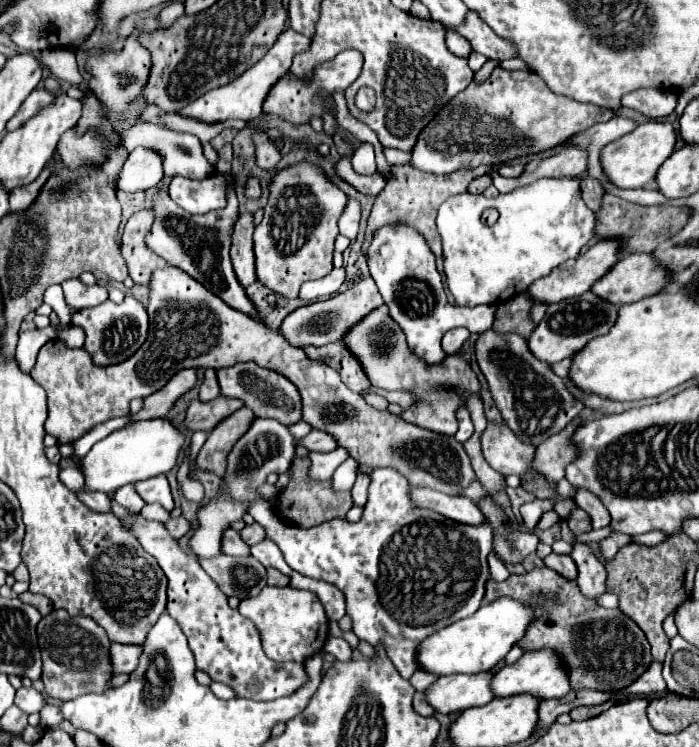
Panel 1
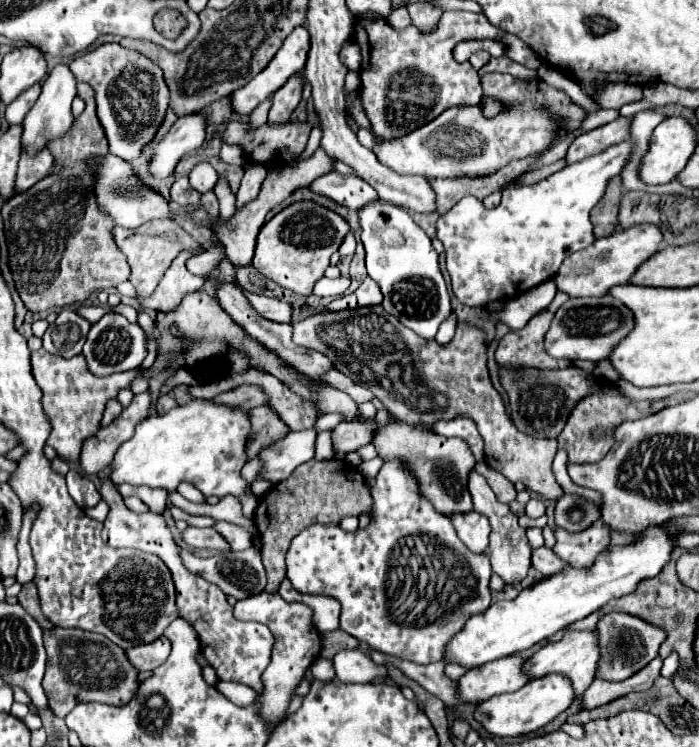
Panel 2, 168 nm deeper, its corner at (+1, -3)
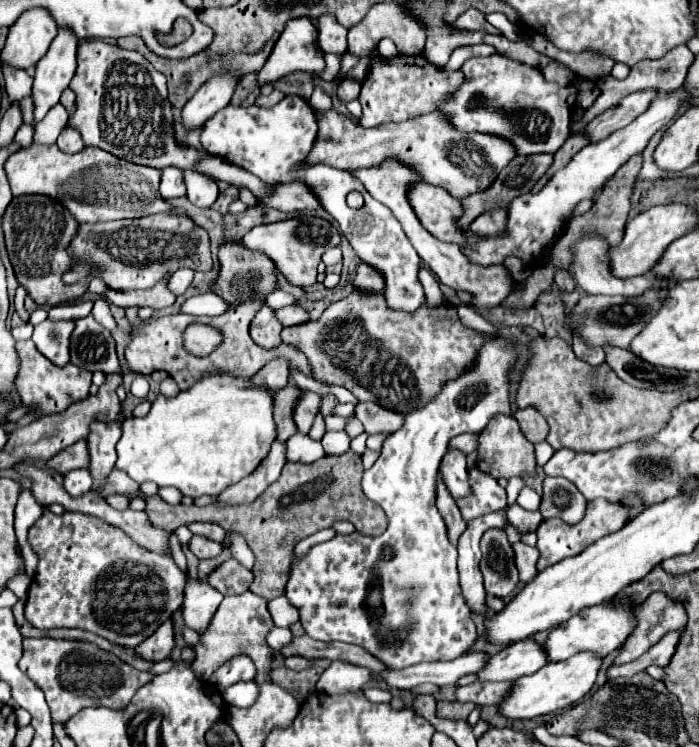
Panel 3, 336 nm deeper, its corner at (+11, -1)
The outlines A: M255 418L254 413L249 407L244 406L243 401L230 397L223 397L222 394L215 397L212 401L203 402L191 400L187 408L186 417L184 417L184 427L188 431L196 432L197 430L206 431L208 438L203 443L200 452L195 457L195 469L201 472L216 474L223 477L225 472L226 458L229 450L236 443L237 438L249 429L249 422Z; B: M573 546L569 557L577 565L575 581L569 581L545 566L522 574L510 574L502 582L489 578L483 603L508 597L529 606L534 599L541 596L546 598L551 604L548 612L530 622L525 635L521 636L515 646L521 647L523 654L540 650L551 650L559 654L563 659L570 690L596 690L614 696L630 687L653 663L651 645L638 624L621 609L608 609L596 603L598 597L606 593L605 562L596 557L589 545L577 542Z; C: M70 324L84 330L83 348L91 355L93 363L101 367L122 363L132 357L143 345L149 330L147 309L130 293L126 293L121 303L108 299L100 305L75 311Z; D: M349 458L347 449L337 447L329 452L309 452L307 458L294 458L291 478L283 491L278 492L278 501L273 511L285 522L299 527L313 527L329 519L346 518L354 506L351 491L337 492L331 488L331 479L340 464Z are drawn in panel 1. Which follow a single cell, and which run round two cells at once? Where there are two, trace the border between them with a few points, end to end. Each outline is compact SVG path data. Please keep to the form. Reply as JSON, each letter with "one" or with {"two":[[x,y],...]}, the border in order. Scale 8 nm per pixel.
{"A":{"two":[[243,406],[225,416],[207,432]]},"B":{"two":[[574,582],[586,597],[595,602]]},"C":"one","D":{"two":[[306,458],[308,466],[305,477],[307,479],[330,481]]}}

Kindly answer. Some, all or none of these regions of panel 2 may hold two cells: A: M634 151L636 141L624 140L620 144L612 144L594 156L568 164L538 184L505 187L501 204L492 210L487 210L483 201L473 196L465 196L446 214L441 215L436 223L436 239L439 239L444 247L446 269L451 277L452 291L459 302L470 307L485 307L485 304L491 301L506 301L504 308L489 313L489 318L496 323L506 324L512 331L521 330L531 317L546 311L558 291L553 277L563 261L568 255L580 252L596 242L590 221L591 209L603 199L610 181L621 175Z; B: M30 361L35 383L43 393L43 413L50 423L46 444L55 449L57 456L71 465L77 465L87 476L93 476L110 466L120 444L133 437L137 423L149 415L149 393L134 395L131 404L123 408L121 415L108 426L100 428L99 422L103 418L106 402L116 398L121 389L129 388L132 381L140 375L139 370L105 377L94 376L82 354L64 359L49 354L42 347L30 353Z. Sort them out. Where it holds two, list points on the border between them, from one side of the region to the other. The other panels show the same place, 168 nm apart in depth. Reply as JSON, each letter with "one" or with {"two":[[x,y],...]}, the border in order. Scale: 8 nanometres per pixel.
{"A":{"two":[[552,279],[548,279],[506,301]]},"B":{"two":[[100,429],[93,435],[89,435],[82,442],[77,464]]}}

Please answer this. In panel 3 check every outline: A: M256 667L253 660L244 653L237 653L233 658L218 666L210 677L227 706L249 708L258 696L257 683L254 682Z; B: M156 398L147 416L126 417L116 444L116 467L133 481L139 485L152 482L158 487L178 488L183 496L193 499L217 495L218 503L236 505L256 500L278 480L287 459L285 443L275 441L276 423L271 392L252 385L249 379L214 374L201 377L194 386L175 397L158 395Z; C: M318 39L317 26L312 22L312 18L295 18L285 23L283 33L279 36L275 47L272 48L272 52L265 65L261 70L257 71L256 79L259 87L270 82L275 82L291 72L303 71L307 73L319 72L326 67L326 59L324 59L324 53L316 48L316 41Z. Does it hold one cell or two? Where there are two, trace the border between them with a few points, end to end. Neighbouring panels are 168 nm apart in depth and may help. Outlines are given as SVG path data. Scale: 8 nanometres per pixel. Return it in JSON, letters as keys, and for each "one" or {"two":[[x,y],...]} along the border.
{"A":{"two":[[253,681],[236,681],[222,691]]},"B":{"two":[[274,440],[266,455],[249,473],[237,483],[233,483],[223,489],[217,495]]},"C":"one"}

